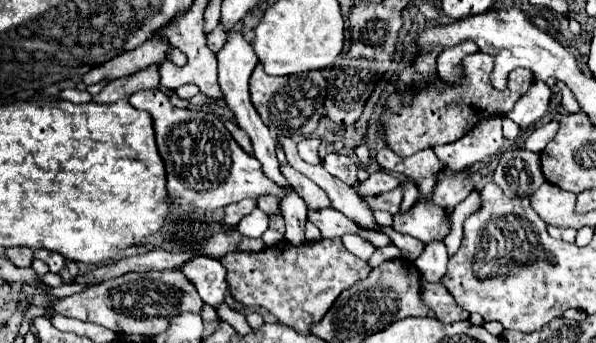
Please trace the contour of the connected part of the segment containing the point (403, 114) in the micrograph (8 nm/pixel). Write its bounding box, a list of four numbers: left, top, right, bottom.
[379,53,531,157]

